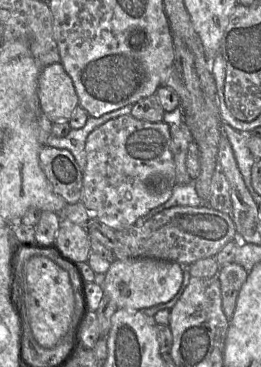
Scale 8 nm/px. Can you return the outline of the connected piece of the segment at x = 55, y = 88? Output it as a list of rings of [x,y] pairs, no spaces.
[[[60,63],[42,68],[37,95],[41,111],[53,122],[68,122],[79,106],[73,82]]]

